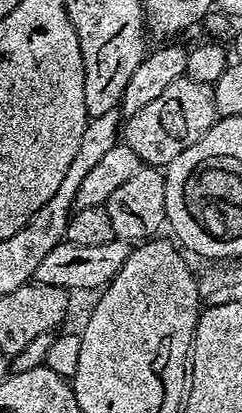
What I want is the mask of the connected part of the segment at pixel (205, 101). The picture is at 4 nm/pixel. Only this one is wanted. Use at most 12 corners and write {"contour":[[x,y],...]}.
{"contour":[[186,77],[126,116],[122,146],[166,168],[217,121]]}

